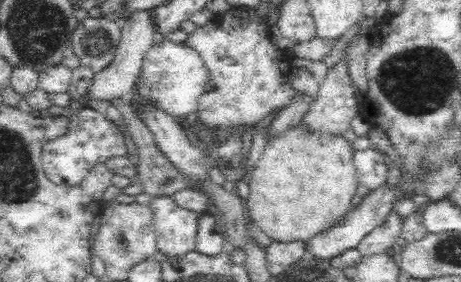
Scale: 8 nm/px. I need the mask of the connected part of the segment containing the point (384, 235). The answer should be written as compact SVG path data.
M391 213L387 217L384 227L369 232L369 236L365 236L365 240L357 246L357 250L360 250L363 256L389 252L389 248L393 248L393 244L402 243L404 220L405 218L400 214Z

